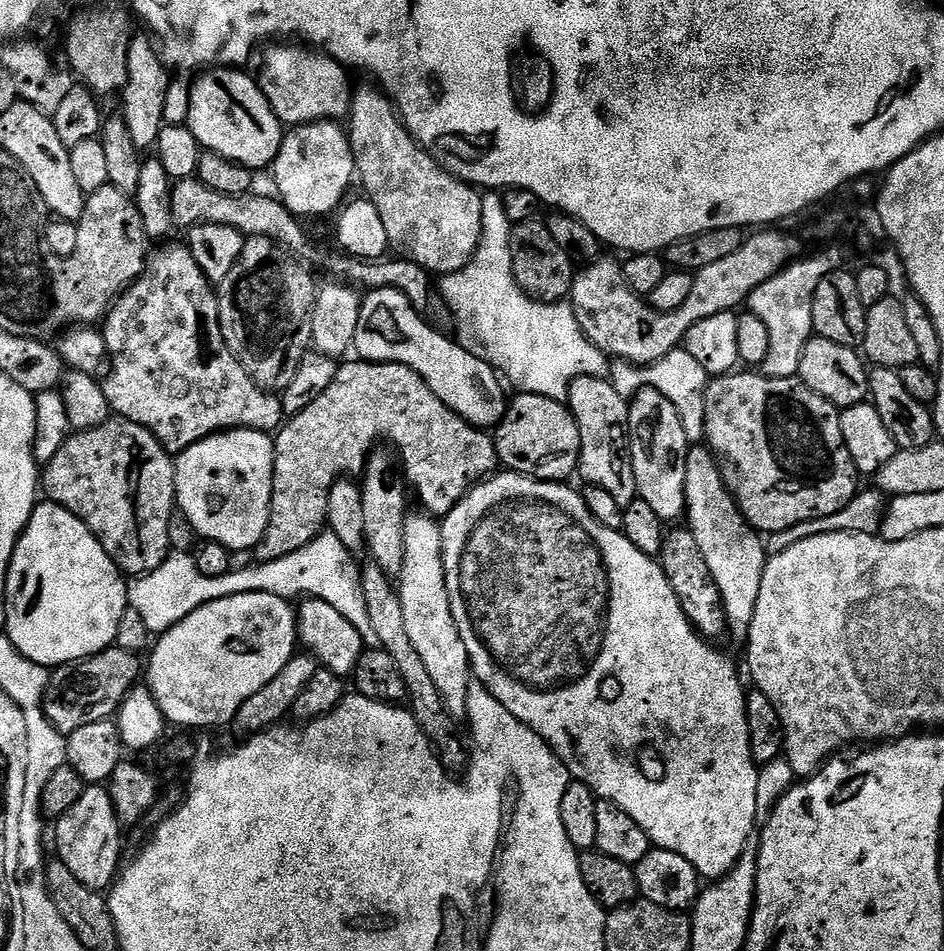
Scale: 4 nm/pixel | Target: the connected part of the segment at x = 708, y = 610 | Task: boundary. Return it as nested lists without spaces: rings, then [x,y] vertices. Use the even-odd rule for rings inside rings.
[[[683,527],[676,528],[673,532],[669,531],[665,535],[664,544],[660,548],[658,557],[660,566],[664,569],[674,594],[680,600],[684,616],[703,639],[709,642],[716,642],[716,639],[723,632],[727,633],[729,631],[728,615],[724,612],[720,591],[710,574],[707,558],[702,554],[691,527]]]

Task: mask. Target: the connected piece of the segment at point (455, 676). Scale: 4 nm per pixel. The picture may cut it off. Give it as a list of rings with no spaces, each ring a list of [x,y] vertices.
[[[409,515],[404,522],[404,568],[398,574],[398,595],[402,602],[404,629],[414,642],[422,666],[434,678],[434,686],[445,701],[463,701],[470,691],[470,665],[466,642],[454,622],[448,601],[448,586],[444,580],[444,545],[440,524],[431,515]]]

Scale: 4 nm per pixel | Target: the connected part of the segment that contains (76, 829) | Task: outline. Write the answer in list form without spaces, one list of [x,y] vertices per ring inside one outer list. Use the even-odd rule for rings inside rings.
[[[102,786],[85,787],[78,802],[74,802],[74,806],[70,806],[66,815],[55,821],[54,828],[56,848],[60,851],[57,852],[59,859],[70,868],[74,878],[78,878],[78,882],[82,882],[87,888],[111,889],[122,864],[122,859],[120,860],[122,826],[112,811],[107,789]]]

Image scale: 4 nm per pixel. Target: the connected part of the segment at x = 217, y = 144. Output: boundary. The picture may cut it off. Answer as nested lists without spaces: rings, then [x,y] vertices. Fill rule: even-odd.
[[[217,66],[201,71],[196,80],[196,88],[189,91],[190,110],[188,111],[187,128],[200,143],[201,149],[217,152],[222,158],[240,164],[249,170],[267,169],[280,153],[280,143],[286,132],[282,127],[275,110],[270,106],[266,94],[260,89],[255,75],[247,76],[244,70],[236,66]]]

